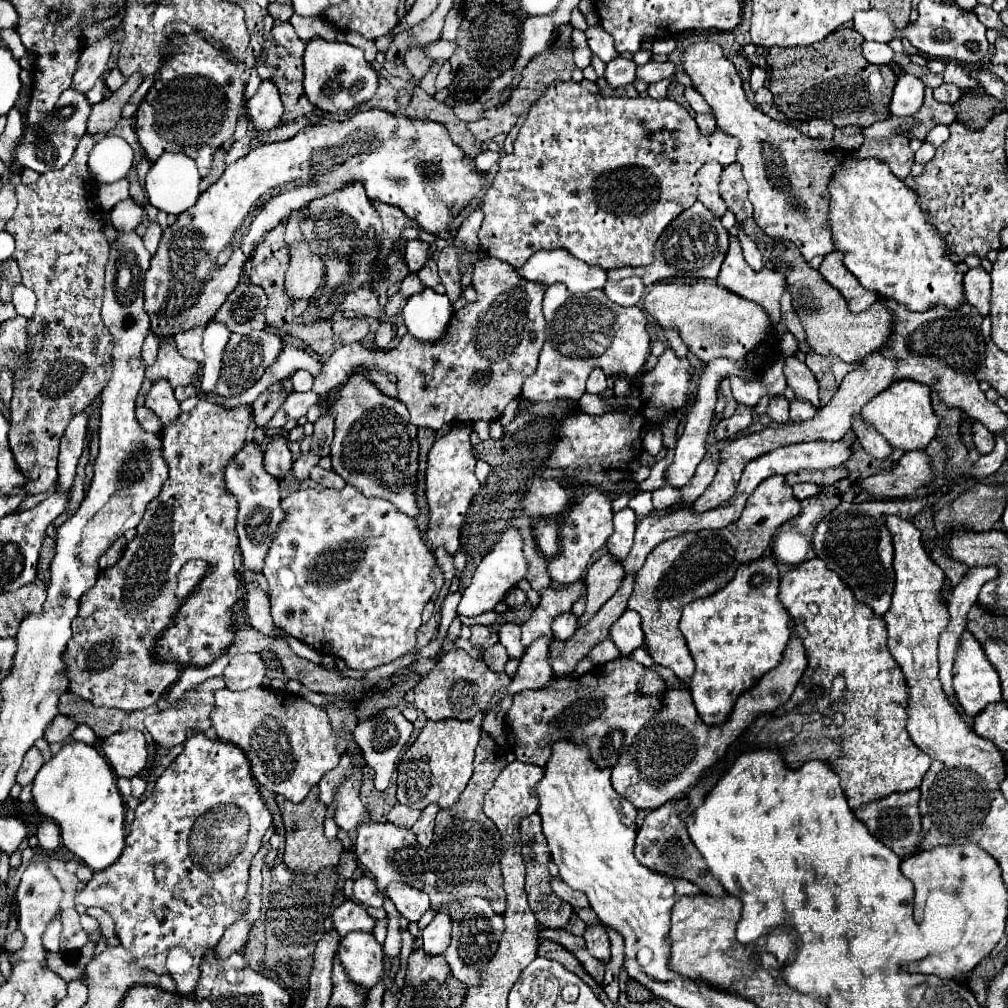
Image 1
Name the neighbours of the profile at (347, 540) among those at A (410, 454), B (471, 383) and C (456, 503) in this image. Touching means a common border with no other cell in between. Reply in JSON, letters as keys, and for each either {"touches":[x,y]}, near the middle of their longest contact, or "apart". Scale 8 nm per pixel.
{"A":{"touches":[381,499]},"B":"apart","C":{"touches":[425,543]}}

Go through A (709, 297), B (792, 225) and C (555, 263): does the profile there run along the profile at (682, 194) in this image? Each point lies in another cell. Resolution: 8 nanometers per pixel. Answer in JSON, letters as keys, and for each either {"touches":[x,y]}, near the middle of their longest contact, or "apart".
{"A":"apart","B":{"touches":[732,136]},"C":{"touches":[565,249]}}

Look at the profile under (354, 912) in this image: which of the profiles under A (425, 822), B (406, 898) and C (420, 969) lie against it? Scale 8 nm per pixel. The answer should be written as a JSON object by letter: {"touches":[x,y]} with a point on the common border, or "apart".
{"A":"apart","B":"apart","C":"apart"}

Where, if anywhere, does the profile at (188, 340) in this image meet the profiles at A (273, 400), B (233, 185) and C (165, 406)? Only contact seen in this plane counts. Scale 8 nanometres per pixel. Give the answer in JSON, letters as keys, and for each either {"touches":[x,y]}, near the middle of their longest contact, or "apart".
{"A":"apart","B":{"touches":[187,329]},"C":"apart"}

